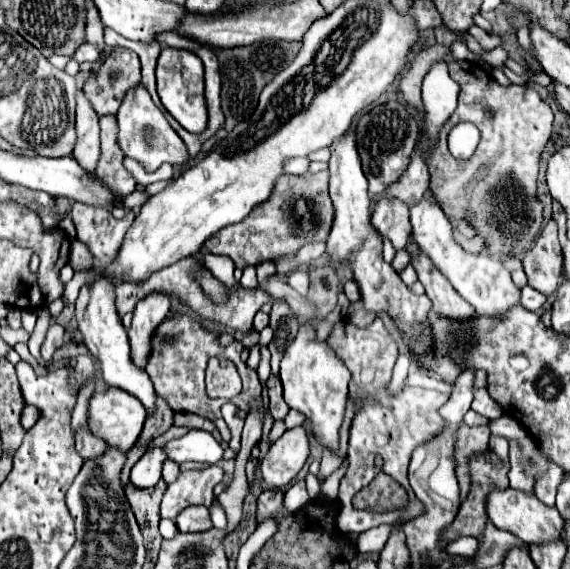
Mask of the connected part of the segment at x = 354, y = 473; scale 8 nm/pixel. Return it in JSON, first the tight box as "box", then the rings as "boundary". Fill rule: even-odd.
{"box":[326,319,450,534],"boundary":[[[374,319],[372,325],[368,325],[366,329],[358,329],[348,321],[340,321],[334,325],[326,341],[352,373],[350,395],[360,397],[364,403],[364,407],[358,409],[350,427],[350,447],[348,447],[350,467],[348,467],[348,473],[340,481],[338,499],[342,503],[342,509],[338,515],[338,529],[342,533],[360,534],[380,523],[396,521],[400,517],[406,521],[413,520],[414,517],[418,517],[418,513],[422,513],[422,503],[418,501],[418,497],[408,485],[408,463],[410,463],[412,451],[418,445],[438,437],[438,433],[444,433],[446,421],[438,415],[438,409],[448,401],[450,395],[440,393],[440,391],[414,389],[414,387],[404,387],[398,397],[388,395],[388,383],[392,377],[394,363],[398,359],[398,345],[392,339],[392,335],[386,331],[382,319]],[[378,473],[390,475],[408,491],[410,505],[401,509],[404,511],[391,511],[386,512],[386,515],[378,515],[378,513],[358,511],[350,505],[352,497],[362,487],[366,487]],[[362,517],[370,517],[370,519],[362,521]]]}

